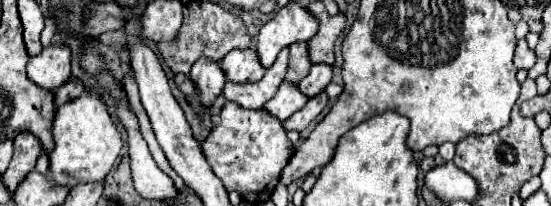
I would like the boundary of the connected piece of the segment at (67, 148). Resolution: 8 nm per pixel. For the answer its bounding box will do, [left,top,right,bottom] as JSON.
[50,93,124,187]

